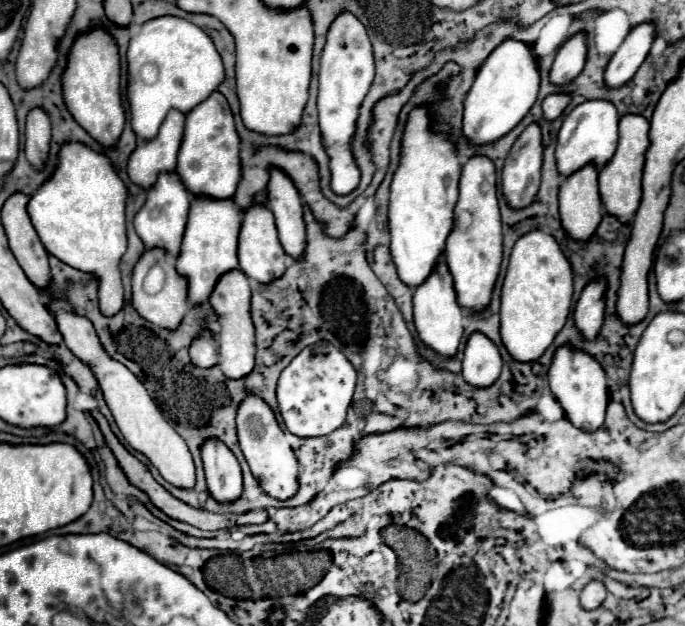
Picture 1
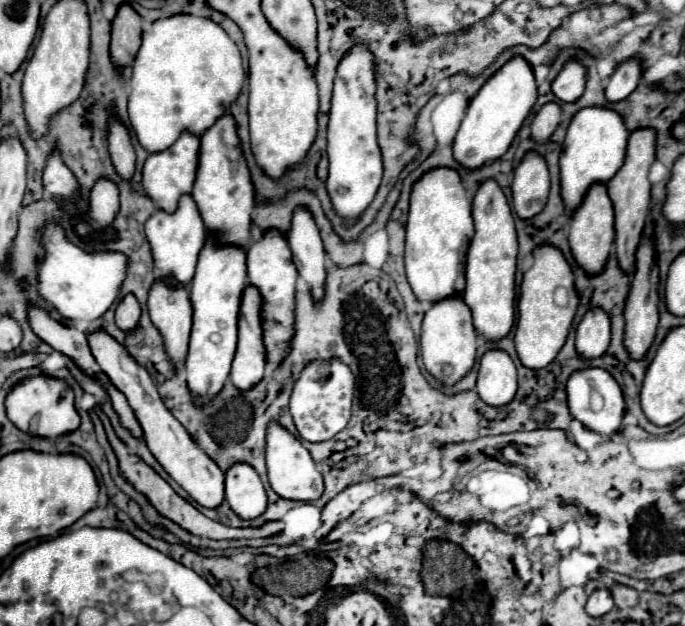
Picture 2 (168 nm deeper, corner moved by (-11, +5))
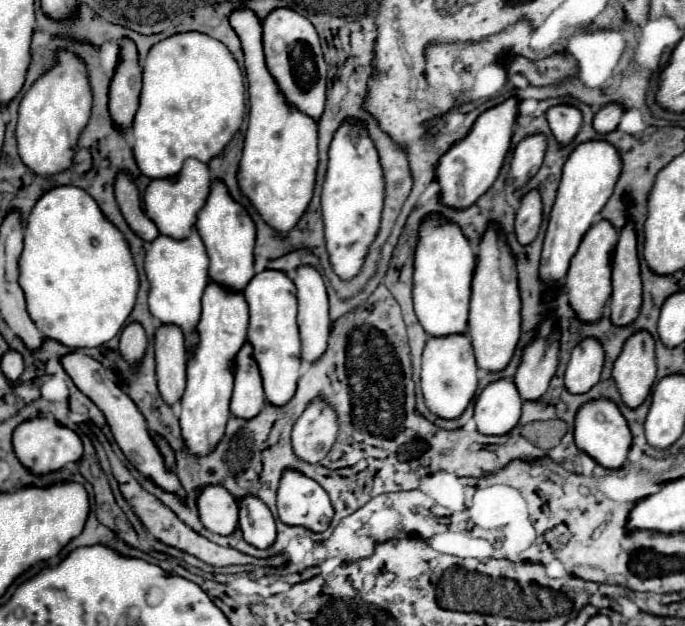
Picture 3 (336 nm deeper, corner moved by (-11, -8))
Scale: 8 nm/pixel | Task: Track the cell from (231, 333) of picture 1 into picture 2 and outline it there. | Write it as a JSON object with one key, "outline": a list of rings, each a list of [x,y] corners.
{"outline":[[[247,285],[241,297],[239,309],[239,343],[231,367],[231,381],[237,389],[251,389],[261,381],[267,361],[267,349],[263,343],[263,297],[257,287]]]}

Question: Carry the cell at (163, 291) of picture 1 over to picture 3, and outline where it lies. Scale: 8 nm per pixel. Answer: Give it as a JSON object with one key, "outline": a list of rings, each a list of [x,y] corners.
{"outline":[[[159,326],[155,336],[155,360],[161,398],[167,406],[173,406],[185,392],[187,364],[185,338],[181,330],[177,330],[177,326]]]}

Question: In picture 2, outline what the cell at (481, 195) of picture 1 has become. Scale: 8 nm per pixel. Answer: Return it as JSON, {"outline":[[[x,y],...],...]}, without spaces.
{"outline":[[[483,179],[473,197],[475,237],[471,239],[465,265],[463,301],[473,313],[473,325],[483,339],[501,339],[515,321],[515,261],[517,235],[511,207],[495,179]]]}

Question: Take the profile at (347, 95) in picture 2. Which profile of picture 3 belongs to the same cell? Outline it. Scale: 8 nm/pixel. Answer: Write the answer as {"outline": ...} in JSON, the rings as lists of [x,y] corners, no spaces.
{"outline":[[[345,122],[331,142],[327,180],[321,192],[325,246],[331,268],[341,280],[351,280],[361,272],[369,246],[379,232],[383,194],[385,180],[381,178],[381,164],[377,150],[373,150],[373,142],[369,142],[365,130],[353,128],[353,122]]]}

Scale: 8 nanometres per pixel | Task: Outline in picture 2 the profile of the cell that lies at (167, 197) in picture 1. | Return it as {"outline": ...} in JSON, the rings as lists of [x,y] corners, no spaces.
{"outline":[[[181,195],[179,205],[173,213],[159,209],[145,221],[145,235],[147,241],[151,243],[155,267],[161,271],[159,277],[173,277],[181,285],[189,285],[195,273],[197,265],[197,255],[205,243],[205,223],[201,219],[201,213],[197,209],[197,203],[193,201],[191,195]]]}

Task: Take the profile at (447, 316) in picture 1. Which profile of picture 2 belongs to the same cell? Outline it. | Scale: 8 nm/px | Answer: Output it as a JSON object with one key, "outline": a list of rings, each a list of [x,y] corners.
{"outline":[[[451,295],[435,301],[425,313],[421,329],[421,357],[425,369],[445,385],[453,385],[475,365],[475,353],[477,353],[477,331],[473,327],[471,311],[463,297]]]}

